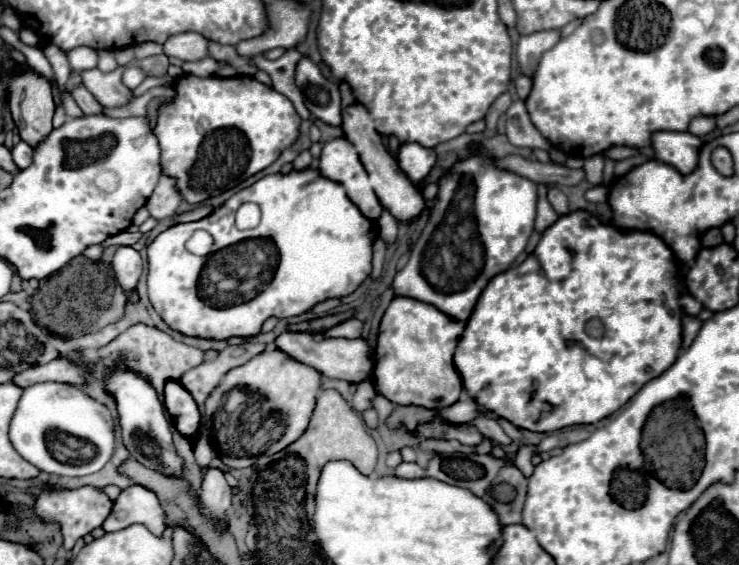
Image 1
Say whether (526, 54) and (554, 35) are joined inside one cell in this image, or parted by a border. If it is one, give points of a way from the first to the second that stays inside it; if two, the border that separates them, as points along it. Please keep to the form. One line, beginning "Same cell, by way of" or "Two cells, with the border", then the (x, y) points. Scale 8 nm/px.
Same cell, by way of (536, 39)

